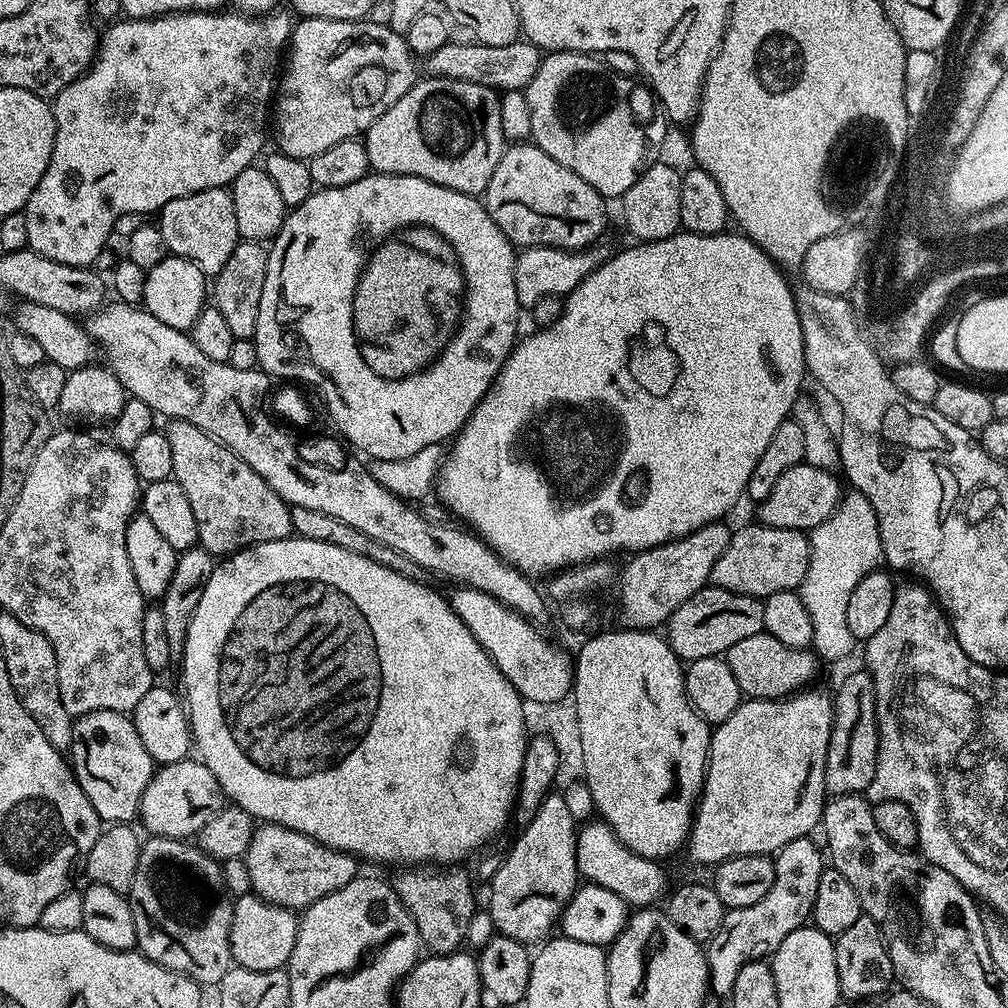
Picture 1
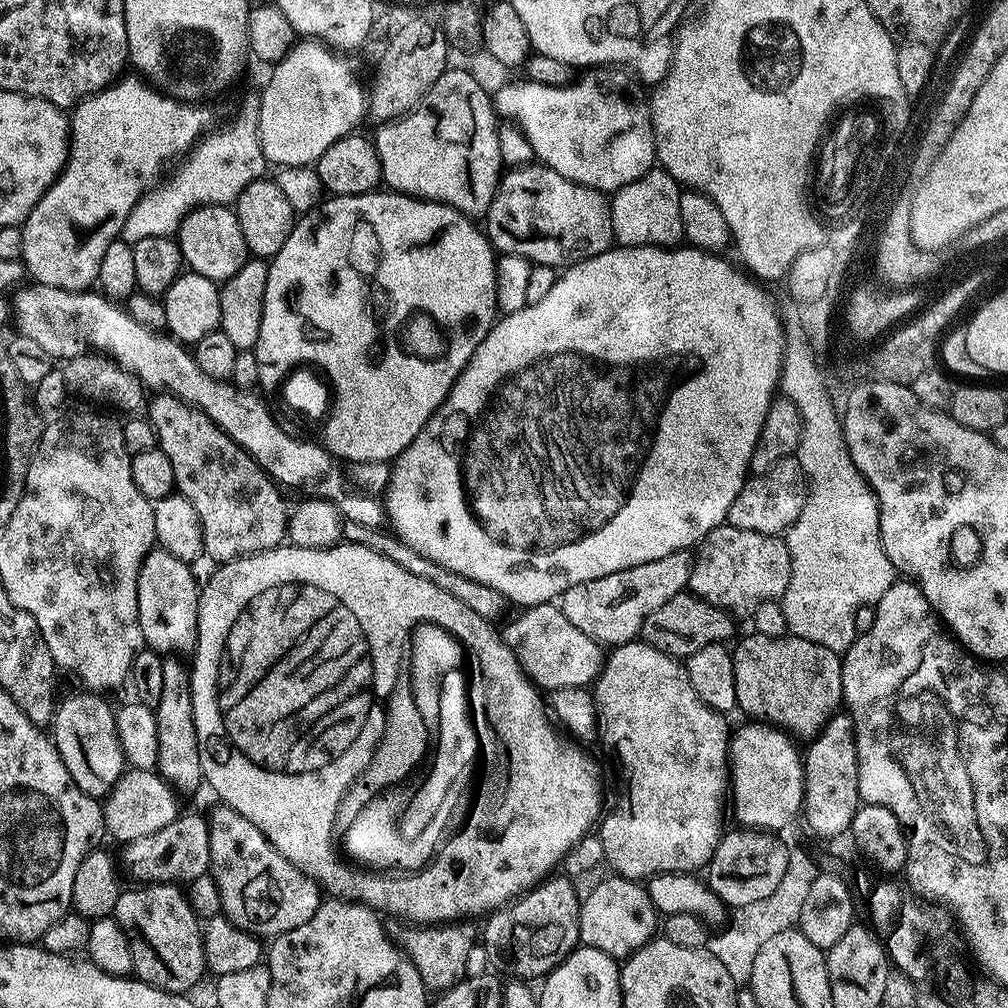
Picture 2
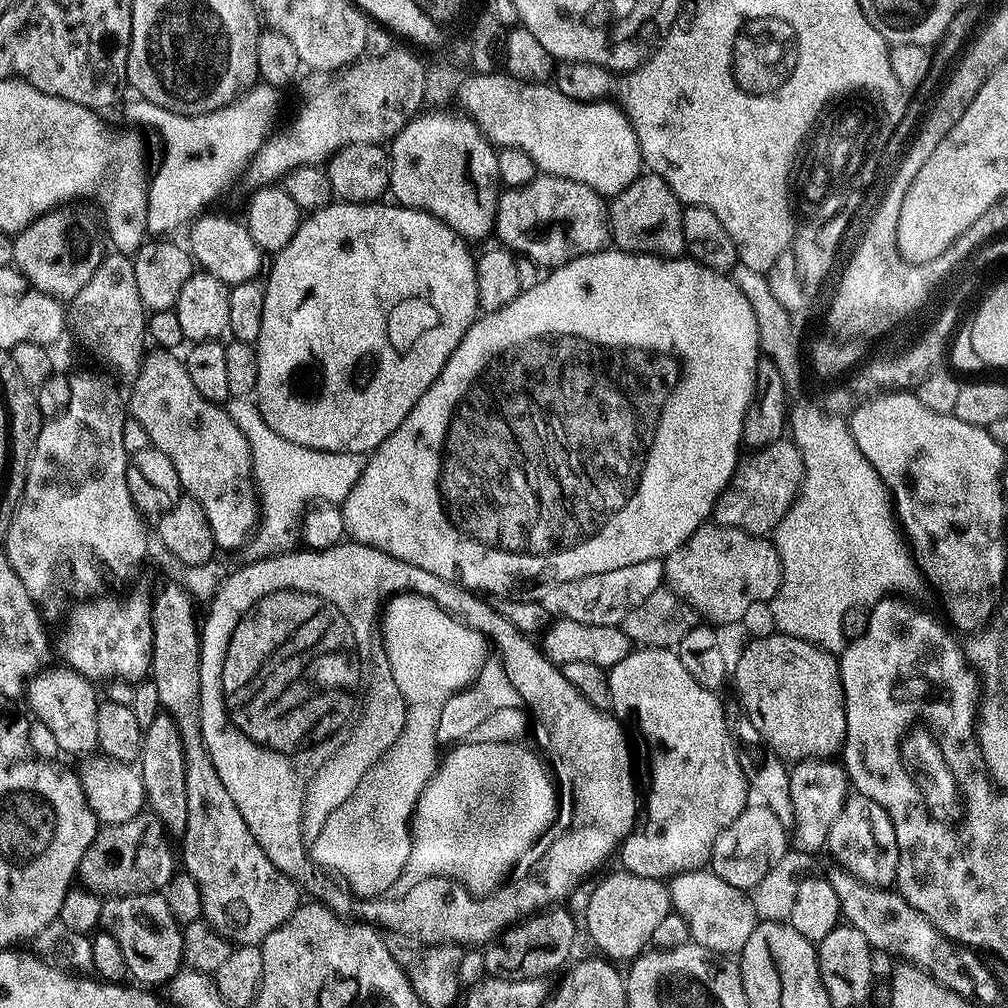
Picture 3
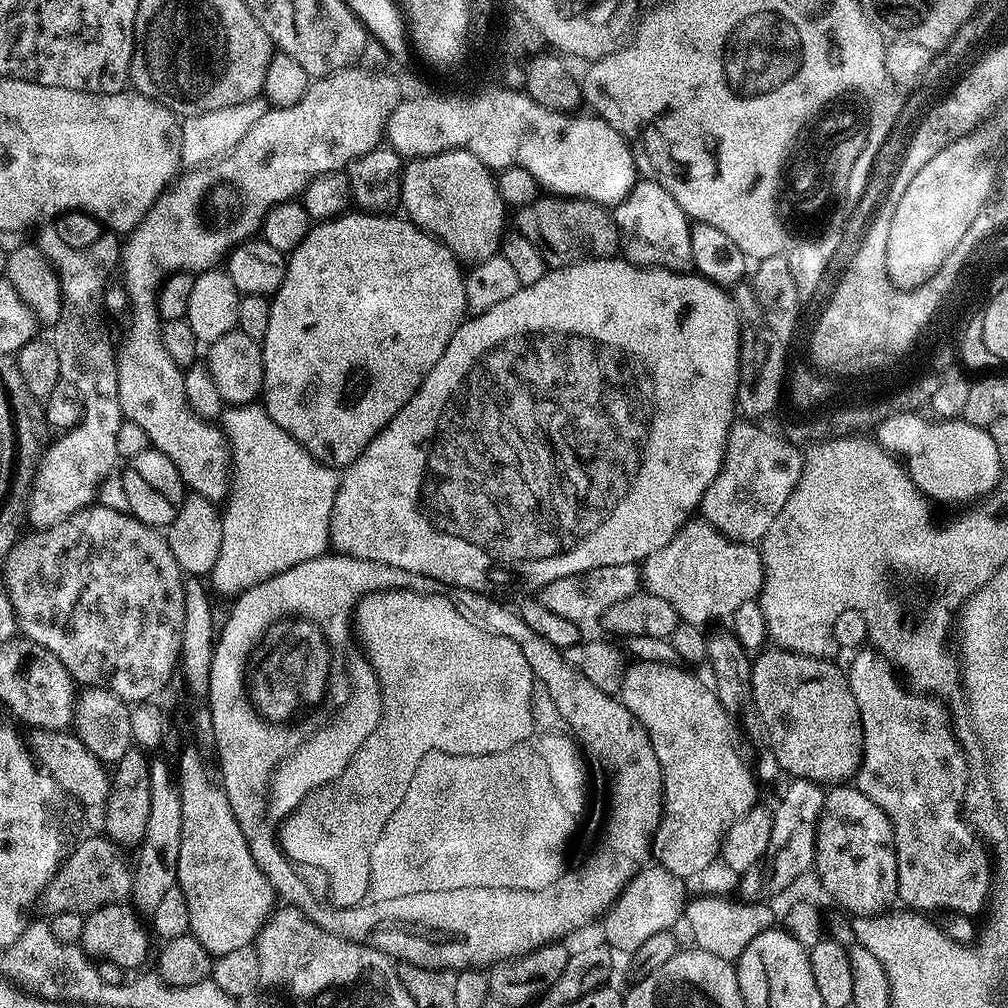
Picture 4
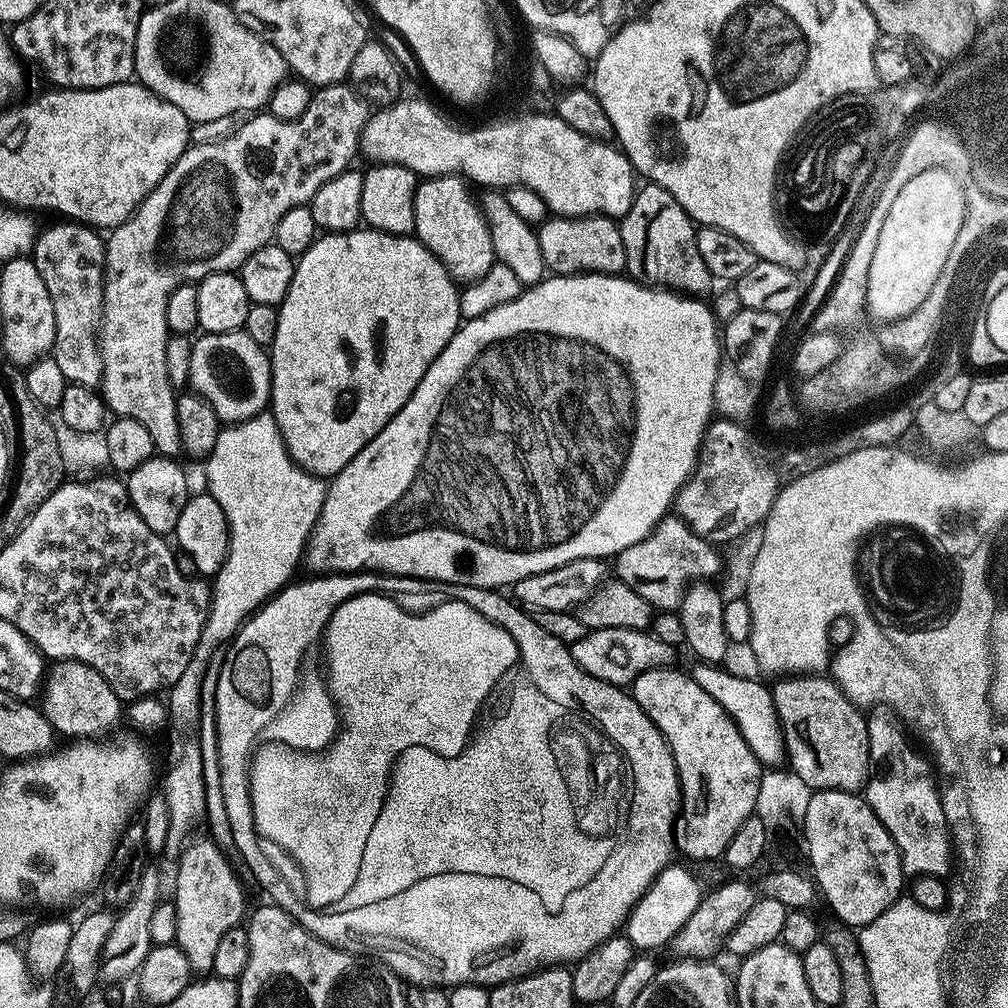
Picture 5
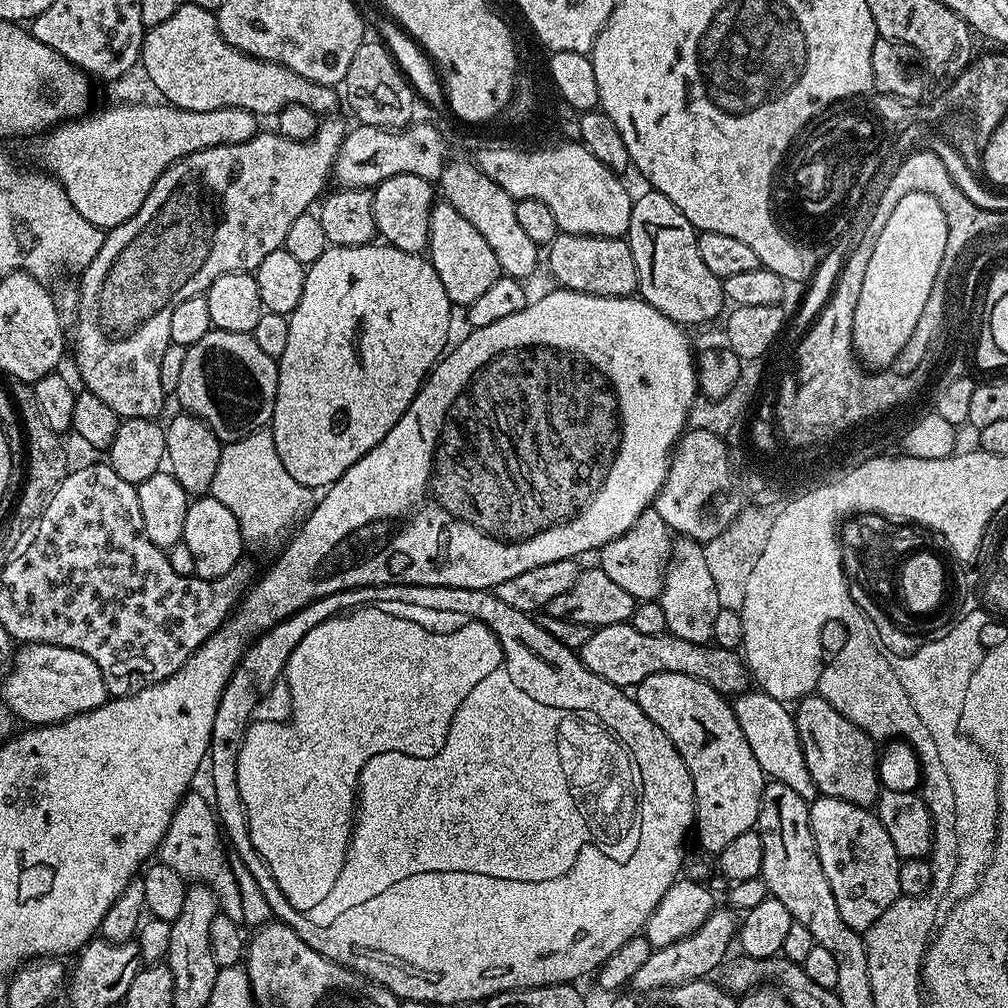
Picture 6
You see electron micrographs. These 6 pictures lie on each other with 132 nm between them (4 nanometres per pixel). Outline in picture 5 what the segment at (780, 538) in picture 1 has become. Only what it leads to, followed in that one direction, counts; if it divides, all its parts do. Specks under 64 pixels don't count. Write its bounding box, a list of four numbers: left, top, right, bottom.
[615,514,720,612]

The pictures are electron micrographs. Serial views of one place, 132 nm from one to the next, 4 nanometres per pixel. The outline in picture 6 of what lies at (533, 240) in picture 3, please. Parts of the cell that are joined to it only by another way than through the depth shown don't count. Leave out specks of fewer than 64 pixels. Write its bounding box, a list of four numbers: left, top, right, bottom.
[546,232,638,296]

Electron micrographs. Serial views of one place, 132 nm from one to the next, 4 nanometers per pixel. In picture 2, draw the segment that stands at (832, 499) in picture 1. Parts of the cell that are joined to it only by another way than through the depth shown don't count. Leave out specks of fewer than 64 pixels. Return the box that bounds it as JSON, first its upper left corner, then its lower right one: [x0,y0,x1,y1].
[727,458,808,536]

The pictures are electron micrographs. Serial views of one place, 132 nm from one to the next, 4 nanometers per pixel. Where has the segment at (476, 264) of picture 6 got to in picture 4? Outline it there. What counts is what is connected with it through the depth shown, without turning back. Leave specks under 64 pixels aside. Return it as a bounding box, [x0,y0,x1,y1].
[400,148,506,265]

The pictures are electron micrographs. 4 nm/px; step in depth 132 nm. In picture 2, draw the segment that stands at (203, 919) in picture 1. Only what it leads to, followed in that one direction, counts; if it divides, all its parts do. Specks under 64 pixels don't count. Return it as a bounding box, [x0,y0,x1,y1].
[114,883,206,994]

